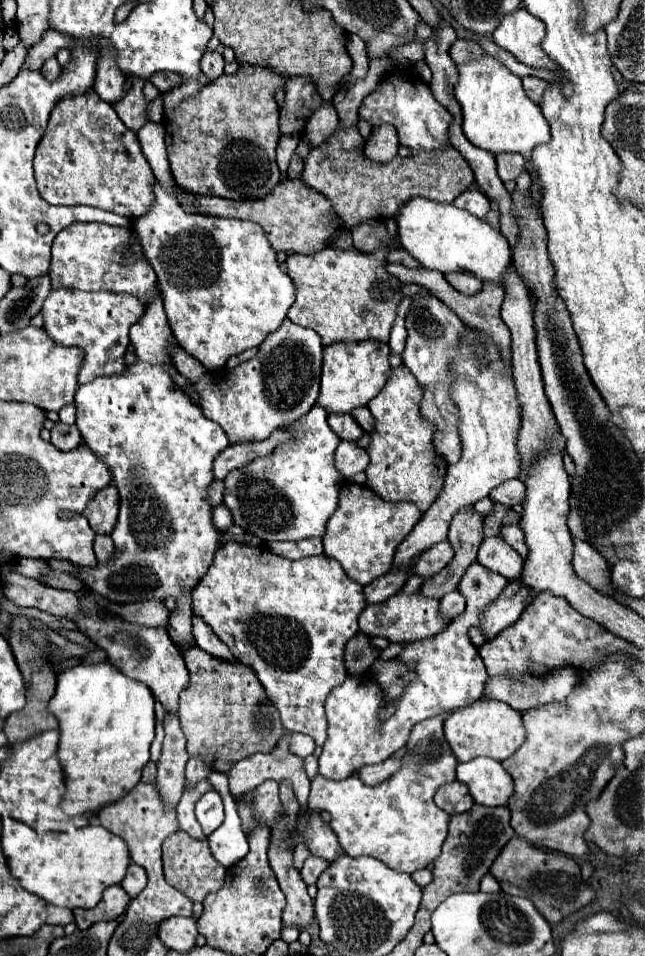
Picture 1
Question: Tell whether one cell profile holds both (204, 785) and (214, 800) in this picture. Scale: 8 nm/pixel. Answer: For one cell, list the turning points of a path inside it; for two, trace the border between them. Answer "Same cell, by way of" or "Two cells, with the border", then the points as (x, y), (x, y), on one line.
Two cells, with the border (206, 837), (201, 825), (197, 822), (194, 807), (199, 798), (202, 798), (208, 792), (212, 792)

